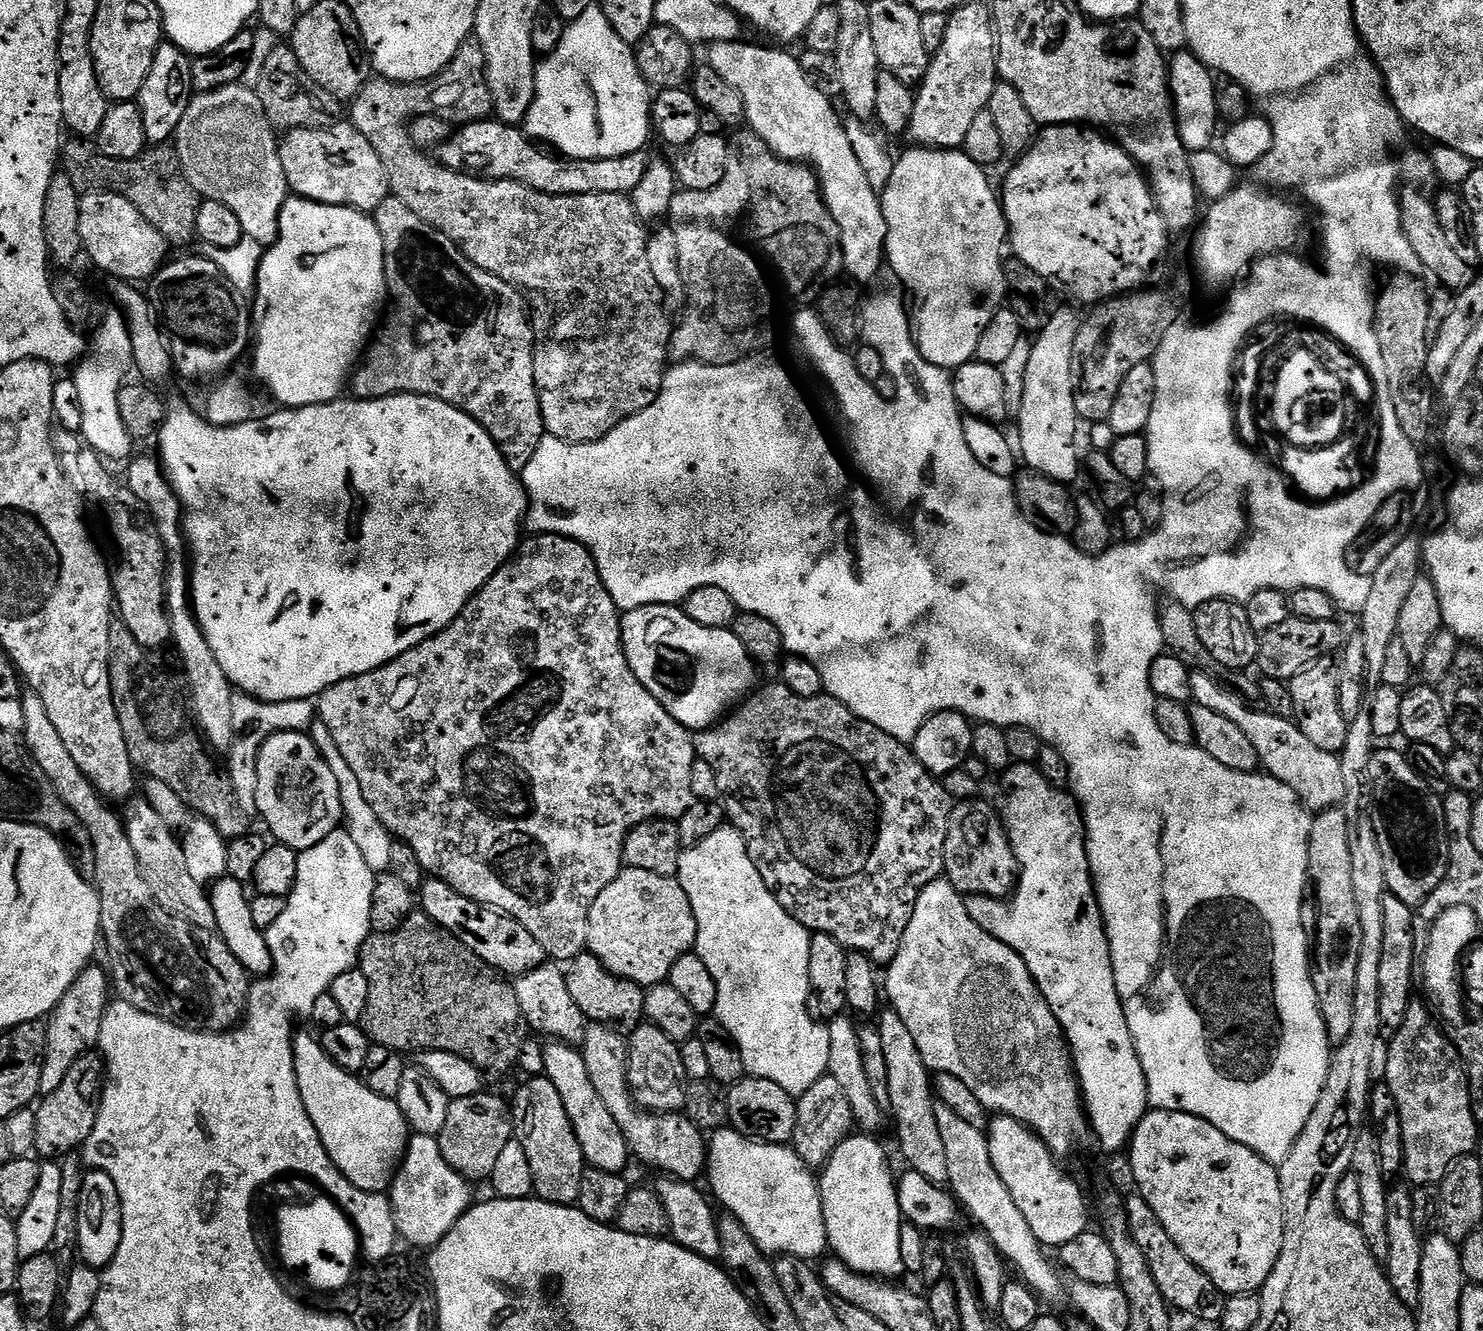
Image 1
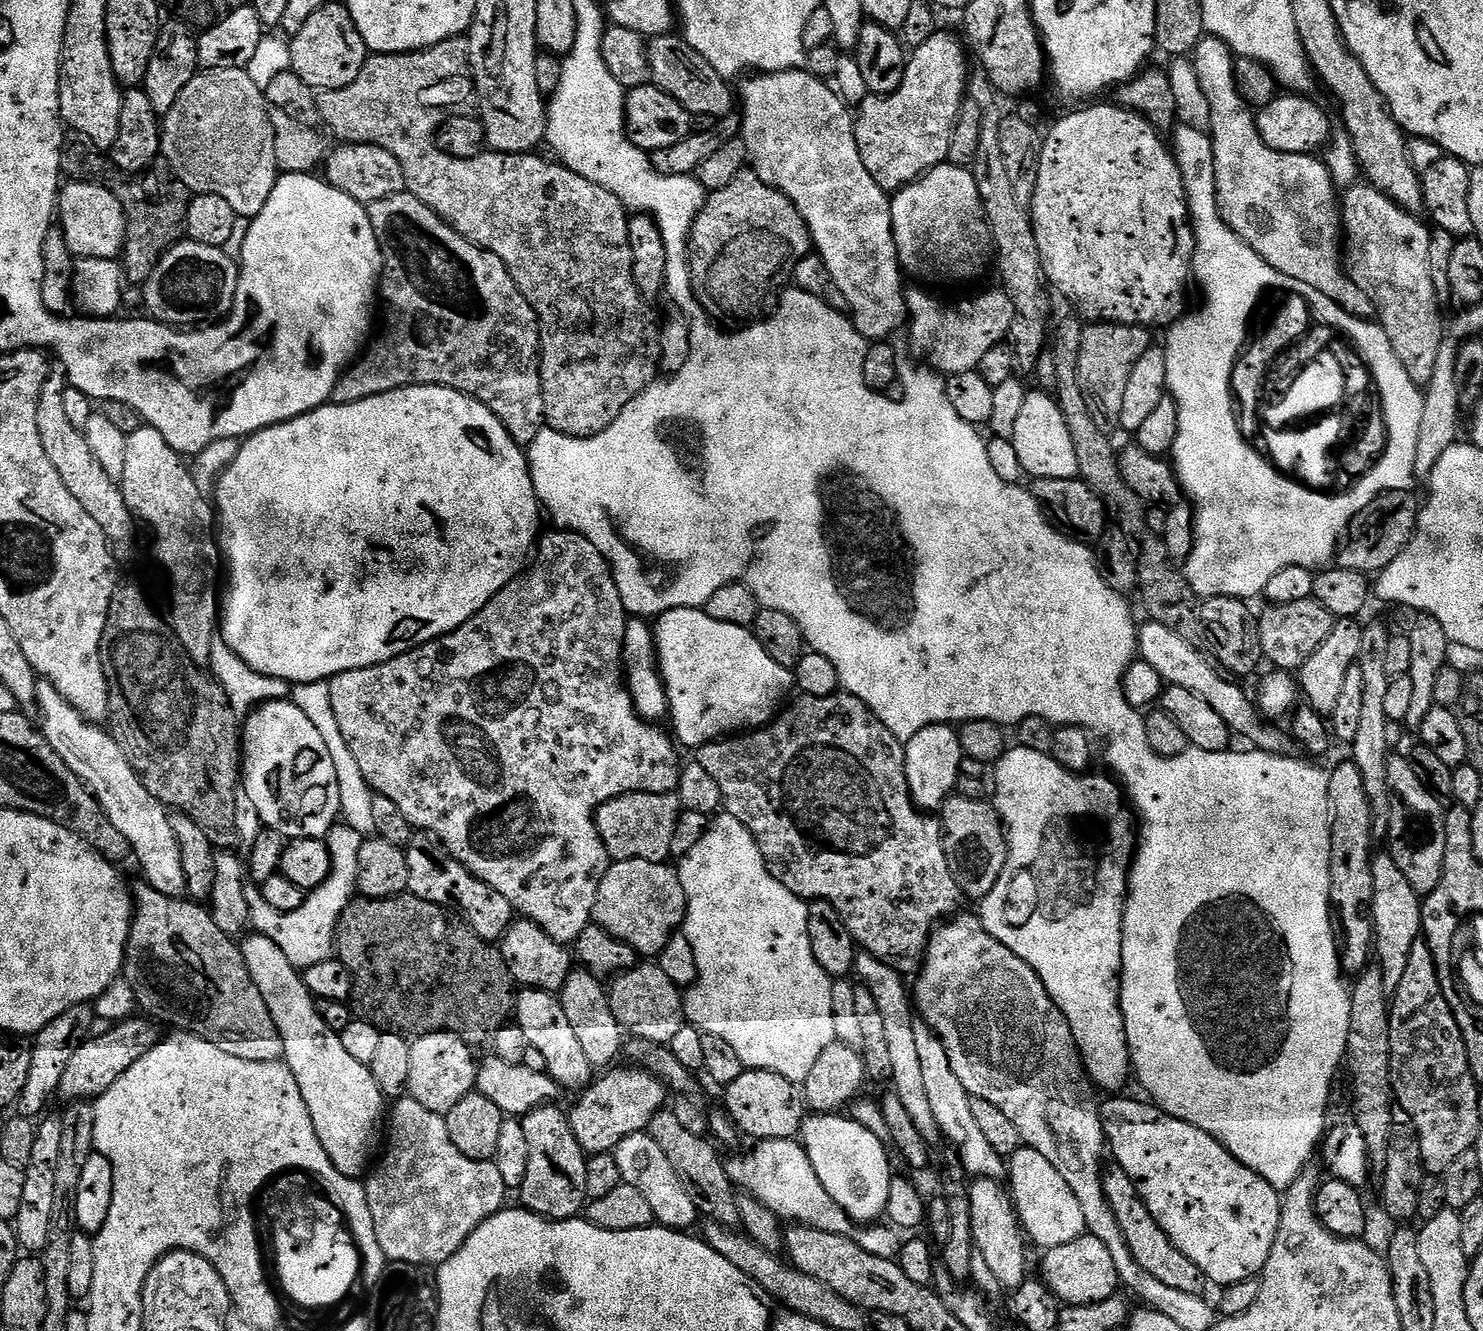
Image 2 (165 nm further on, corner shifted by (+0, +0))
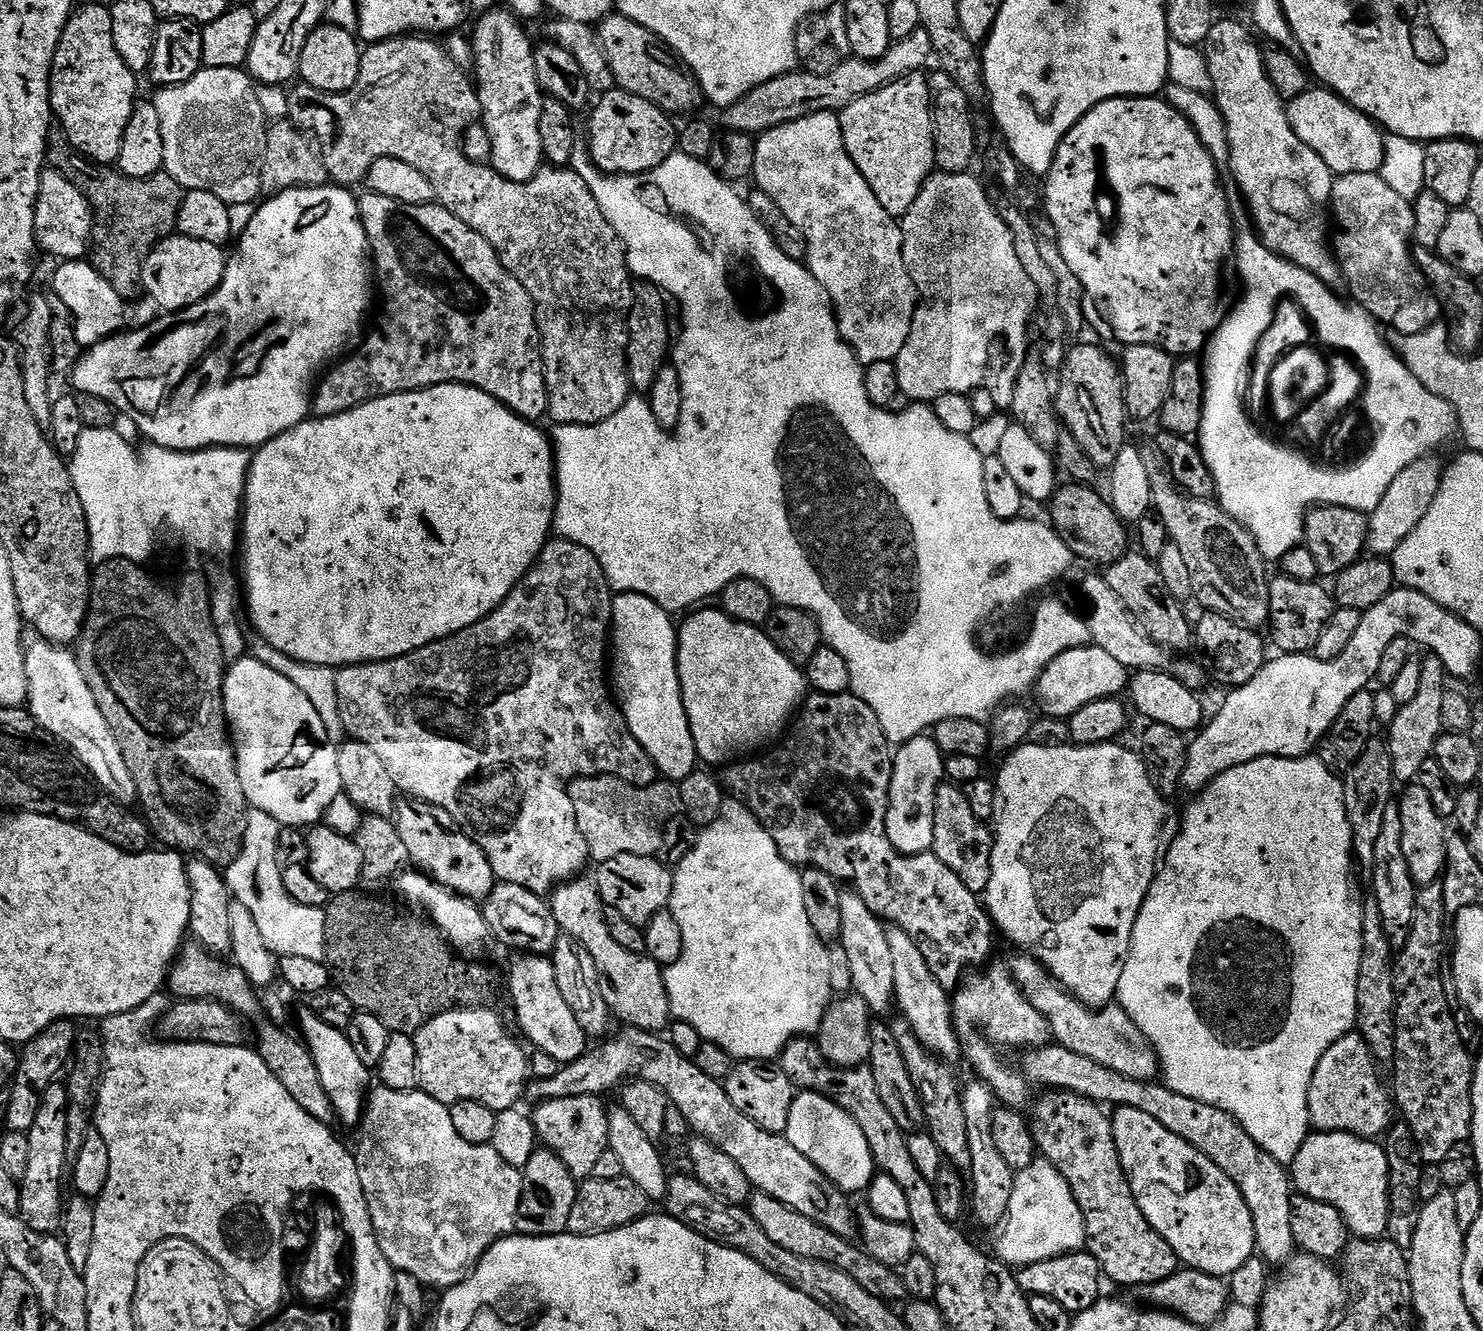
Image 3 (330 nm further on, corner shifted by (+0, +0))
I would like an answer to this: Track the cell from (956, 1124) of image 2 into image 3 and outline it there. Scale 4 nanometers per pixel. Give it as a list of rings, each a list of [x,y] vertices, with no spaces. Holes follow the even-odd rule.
[[[892,926],[887,929],[891,957],[894,958],[895,1003],[900,1006],[899,1015],[907,1020],[908,1025],[922,1044],[945,1062],[960,1060],[962,1049],[960,1035],[952,1021],[952,1000],[949,989],[943,988],[934,974],[930,974],[930,966],[926,966],[926,958],[922,958],[922,950],[906,934],[906,930]]]

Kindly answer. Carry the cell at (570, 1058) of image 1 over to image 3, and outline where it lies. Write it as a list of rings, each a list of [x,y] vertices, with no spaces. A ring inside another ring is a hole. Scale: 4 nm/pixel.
[[[527,954],[517,955],[515,959],[508,972],[508,992],[516,1003],[516,1020],[524,1031],[523,1039],[529,1045],[532,1043],[535,1051],[550,1054],[561,1066],[574,1062],[584,1055],[590,1040],[584,1035],[582,1026],[578,1026],[578,1018],[574,1018],[570,1006],[566,1006],[562,990],[558,990],[558,978],[551,959]]]

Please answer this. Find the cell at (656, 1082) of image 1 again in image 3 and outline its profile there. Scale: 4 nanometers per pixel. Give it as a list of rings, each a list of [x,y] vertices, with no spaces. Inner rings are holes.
[[[579,1096],[578,1098],[554,1098],[553,1100],[541,1100],[535,1105],[536,1109],[531,1109],[532,1117],[531,1131],[536,1132],[535,1139],[543,1147],[550,1149],[562,1162],[566,1162],[566,1170],[578,1182],[583,1182],[591,1177],[594,1166],[602,1154],[609,1151],[608,1135],[610,1134],[610,1122],[608,1121],[609,1105],[604,1105],[605,1101],[598,1096]]]

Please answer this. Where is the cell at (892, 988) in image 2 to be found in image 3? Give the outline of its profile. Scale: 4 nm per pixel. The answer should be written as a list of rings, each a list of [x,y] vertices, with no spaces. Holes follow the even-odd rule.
[[[854,890],[841,891],[839,906],[842,913],[842,930],[838,940],[848,952],[851,965],[853,991],[863,998],[873,1015],[886,1013],[895,1003],[894,958],[885,923],[876,916]]]

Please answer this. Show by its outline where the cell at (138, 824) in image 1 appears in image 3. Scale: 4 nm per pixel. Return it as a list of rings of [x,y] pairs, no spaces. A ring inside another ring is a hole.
[[[36,642],[27,649],[24,657],[26,678],[28,679],[27,711],[32,713],[33,720],[44,728],[48,735],[55,738],[75,759],[79,760],[84,771],[95,780],[98,787],[110,799],[121,806],[132,806],[137,803],[134,778],[130,778],[130,770],[126,770],[126,758],[122,758],[122,750],[118,750],[118,742],[106,722],[102,718],[102,710],[98,710],[98,702],[94,702],[94,694],[90,694],[90,686],[86,686],[86,678],[82,674],[80,664],[75,655],[67,647],[47,642]]]

